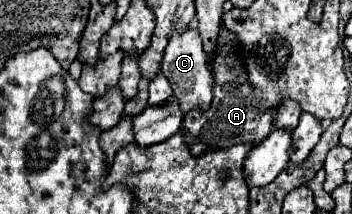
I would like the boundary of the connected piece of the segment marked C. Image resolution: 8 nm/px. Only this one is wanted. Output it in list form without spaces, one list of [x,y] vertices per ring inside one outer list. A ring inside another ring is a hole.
[[[186,29],[182,33],[172,33],[168,39],[168,47],[162,57],[162,73],[170,81],[174,95],[180,101],[182,111],[194,109],[194,105],[200,105],[200,109],[208,109],[212,101],[212,75],[208,73],[208,57],[202,49],[202,41],[196,29]]]

